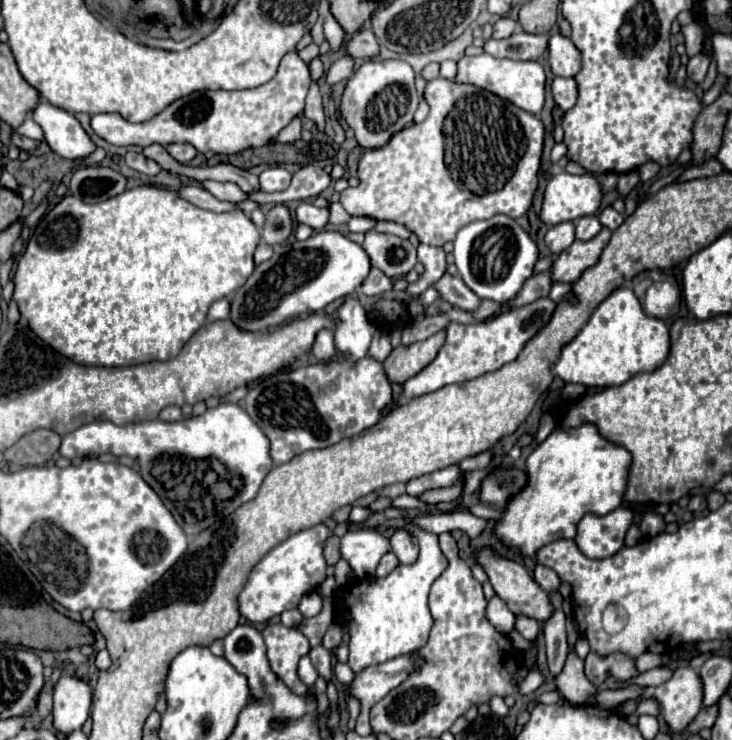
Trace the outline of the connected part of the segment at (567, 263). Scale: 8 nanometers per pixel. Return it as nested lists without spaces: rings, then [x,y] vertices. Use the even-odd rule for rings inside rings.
[[[601,229],[591,241],[575,241],[565,249],[551,267],[551,279],[557,283],[575,283],[587,267],[593,267],[599,261],[603,247],[611,237],[609,229]]]

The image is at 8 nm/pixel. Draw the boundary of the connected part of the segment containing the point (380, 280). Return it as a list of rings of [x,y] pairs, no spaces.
[[[371,269],[369,277],[361,283],[359,291],[365,295],[381,295],[383,291],[389,291],[393,287],[393,279],[389,279],[387,275],[381,273],[381,269]]]

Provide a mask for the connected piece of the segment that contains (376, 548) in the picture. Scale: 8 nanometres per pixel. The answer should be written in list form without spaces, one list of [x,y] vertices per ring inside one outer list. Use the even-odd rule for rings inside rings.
[[[363,529],[355,533],[347,531],[341,537],[341,555],[349,561],[359,579],[373,579],[381,557],[389,551],[389,539],[377,529]]]

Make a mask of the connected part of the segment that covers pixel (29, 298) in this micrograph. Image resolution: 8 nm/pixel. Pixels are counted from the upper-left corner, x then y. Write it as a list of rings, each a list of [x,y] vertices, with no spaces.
[[[141,185],[135,189],[129,189],[117,197],[111,197],[109,201],[101,203],[83,203],[81,199],[67,195],[63,201],[59,201],[35,227],[25,253],[17,259],[17,271],[15,271],[15,293],[13,299],[19,305],[21,317],[27,319],[31,331],[41,337],[49,347],[57,349],[57,353],[69,357],[71,361],[79,365],[103,365],[103,367],[121,367],[121,365],[139,365],[149,361],[169,361],[177,357],[181,347],[189,341],[189,337],[205,323],[207,309],[213,301],[219,301],[223,297],[229,297],[235,289],[239,289],[247,277],[253,273],[253,251],[259,245],[259,231],[253,225],[249,217],[245,217],[243,211],[233,209],[227,213],[213,213],[199,209],[185,199],[181,199],[177,193],[169,189],[159,189],[151,185]]]

